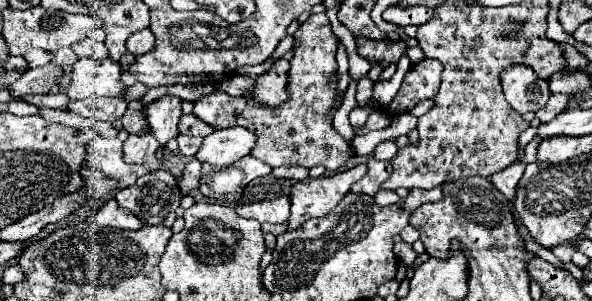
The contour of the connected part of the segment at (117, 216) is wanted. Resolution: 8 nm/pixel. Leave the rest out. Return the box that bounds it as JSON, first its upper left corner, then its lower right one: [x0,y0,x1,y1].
[89,199,143,229]

